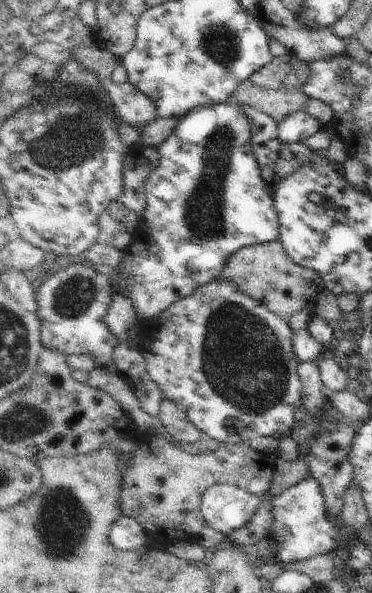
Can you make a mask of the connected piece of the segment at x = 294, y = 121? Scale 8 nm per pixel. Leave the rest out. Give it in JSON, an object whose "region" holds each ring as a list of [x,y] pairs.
{"region":[[[307,111],[294,112],[279,127],[280,138],[289,144],[306,142],[325,128],[318,118],[314,118]]]}

